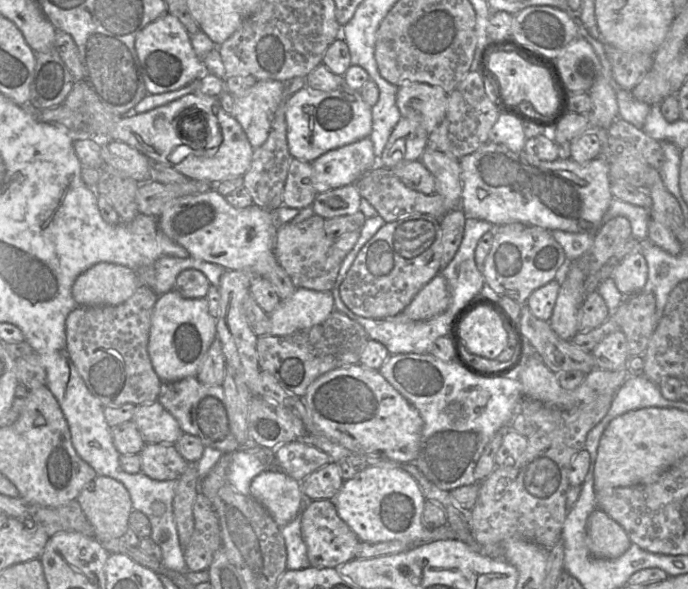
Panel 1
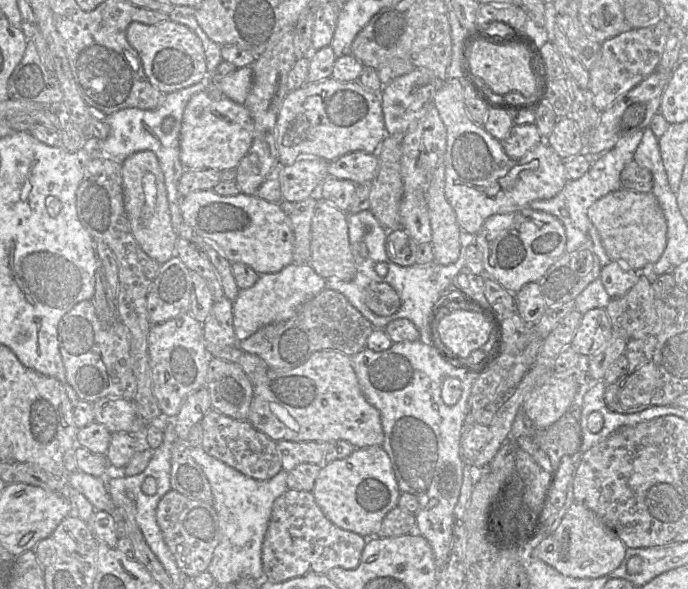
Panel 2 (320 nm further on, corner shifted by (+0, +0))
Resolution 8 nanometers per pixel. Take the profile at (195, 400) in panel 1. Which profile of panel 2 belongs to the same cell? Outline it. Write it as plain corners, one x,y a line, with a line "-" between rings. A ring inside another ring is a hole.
210,410
200,422
203,428
201,448
208,455
257,480
269,480
282,470
277,442
247,420
237,420

